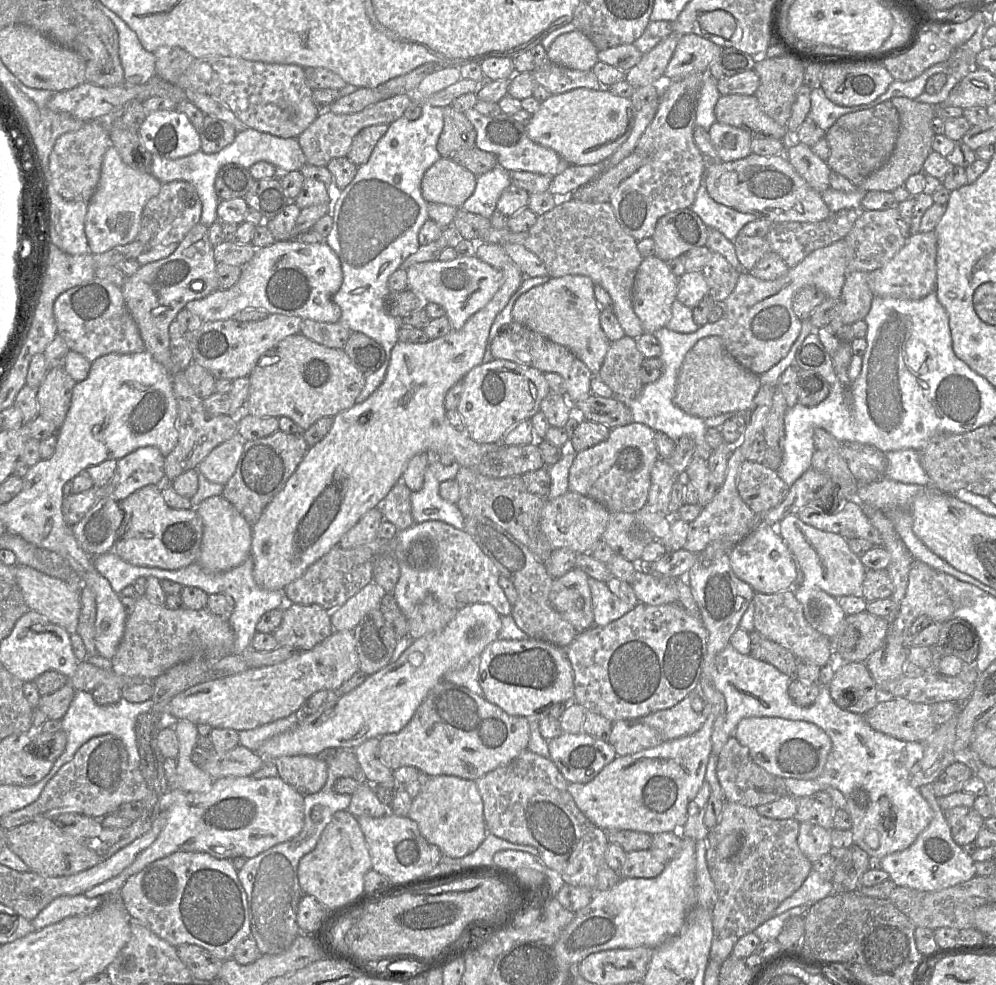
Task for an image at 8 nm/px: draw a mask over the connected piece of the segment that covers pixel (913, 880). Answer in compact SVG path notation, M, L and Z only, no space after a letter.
M932 784L922 785L919 791L931 806L933 819L912 845L881 859L881 869L889 874L889 879L896 886L920 891L938 891L970 880L976 875L975 861L953 840L951 828L933 792Z

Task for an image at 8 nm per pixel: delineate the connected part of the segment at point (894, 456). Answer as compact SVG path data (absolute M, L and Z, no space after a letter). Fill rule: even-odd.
M897 450L885 453L887 466L884 477L905 483L930 486L930 479L921 466L915 450Z

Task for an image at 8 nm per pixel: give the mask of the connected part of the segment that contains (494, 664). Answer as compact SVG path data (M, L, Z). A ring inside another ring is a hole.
M532 638L494 640L479 656L479 684L483 697L508 715L539 720L548 715L551 705L573 702L574 673L565 649Z

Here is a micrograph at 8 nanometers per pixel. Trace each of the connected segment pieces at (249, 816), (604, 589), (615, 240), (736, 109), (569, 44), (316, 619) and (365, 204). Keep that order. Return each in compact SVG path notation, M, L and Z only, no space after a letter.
M252 776L224 777L224 778L214 780L211 789L208 792L204 792L204 793L191 793L191 792L183 791L181 789L169 789L169 791L167 793L167 799L166 799L164 809L167 813L167 822L166 822L165 827L162 829L159 836L157 837L157 839L149 847L147 847L145 850L143 850L141 853L139 853L136 856L133 863L130 866L128 866L127 868L125 868L119 875L87 890L84 893L84 895L87 898L108 898L108 897L118 894L120 889L123 887L123 885L125 884L125 882L127 881L127 879L130 876L140 872L142 869L144 869L146 866L148 866L152 862L154 862L158 859L164 858L166 856L169 856L178 851L205 852L218 859L233 859L235 857L244 857L246 859L249 859L249 858L257 856L261 852L271 848L272 846L274 846L276 844L279 844L281 842L287 841L287 840L295 837L302 830L302 828L304 826L304 794L299 792L293 786L284 782L279 776L260 778L260 779L253 778Z
M589 577L588 585L592 597L594 626L606 626L634 608L613 594L606 582Z
M559 198L558 204L539 215L536 223L528 231L514 233L508 228L491 228L481 242L523 245L544 263L549 277L589 277L594 284L600 285L610 295L613 313L625 335L637 339L645 333L632 302L634 279L643 257L638 251L637 241L618 223L610 202L587 203L571 198Z
M721 95L714 108L716 122L748 131L752 138L783 139L788 130L770 118L754 95Z
M574 30L558 36L546 51L549 62L568 69L591 70L598 62L598 49L582 32Z
M286 602L280 625L274 631L279 646L306 651L334 632L329 611L319 604Z
M422 103L421 109L422 114L415 121L402 116L392 122L368 162L358 166L354 179L339 193L333 208L333 227L325 238L339 257L343 273L342 285L333 296L341 309L338 323L381 344L385 350L384 366L390 346L399 341L401 327L400 319L384 310L384 299L391 291L388 278L420 247L418 234L429 219L421 182L427 169L441 158L437 142L444 125L443 107Z

